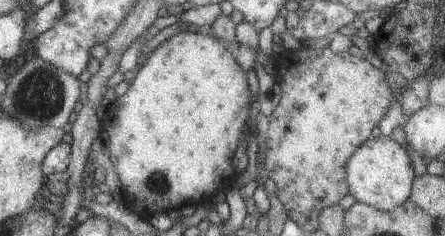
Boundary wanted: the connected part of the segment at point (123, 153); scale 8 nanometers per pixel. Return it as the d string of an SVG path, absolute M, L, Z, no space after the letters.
M182 31L168 38L153 52L148 54L147 57L143 57L138 67L138 75L130 83L127 92L120 98L116 97L116 104L110 110L108 122L104 120L104 130L101 130L99 136L109 150L113 167L119 176L119 181L122 183L125 207L147 219L156 212L180 210L187 204L198 206L199 204L210 203L219 193L224 193L238 186L236 183L238 173L232 167L232 158L234 158L234 153L236 152L236 148L238 148L241 130L249 120L251 93L248 87L248 80L246 79L247 72L238 64L235 57L235 52L231 50L227 42L217 39L214 35L206 34L204 31L195 33Z

